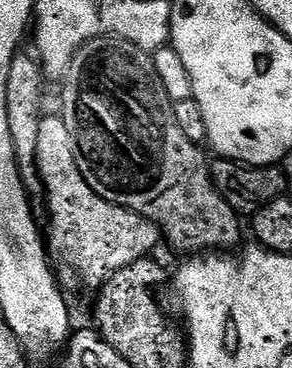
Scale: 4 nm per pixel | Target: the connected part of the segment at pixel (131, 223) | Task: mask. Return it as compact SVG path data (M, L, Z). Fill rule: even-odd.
M59 115L42 116L39 123L39 147L37 148L37 176L41 178L43 202L49 208L49 229L47 225L47 249L54 258L66 261L79 276L85 277L85 285L92 291L100 290L109 278L114 277L121 269L134 265L137 261L146 260L149 253L159 242L159 230L154 221L140 217L129 209L112 205L100 197L83 179L75 163L75 151L71 135L67 132L67 123Z

